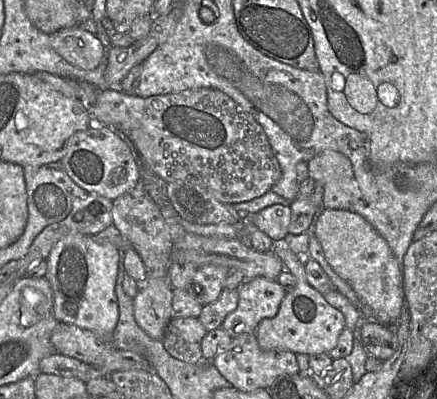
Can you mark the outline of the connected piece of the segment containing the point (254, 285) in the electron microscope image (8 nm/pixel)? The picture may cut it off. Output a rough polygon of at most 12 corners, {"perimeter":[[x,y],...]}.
{"perimeter":[[276,280],[238,289],[238,306],[221,328],[232,339],[255,333],[285,298]]}

